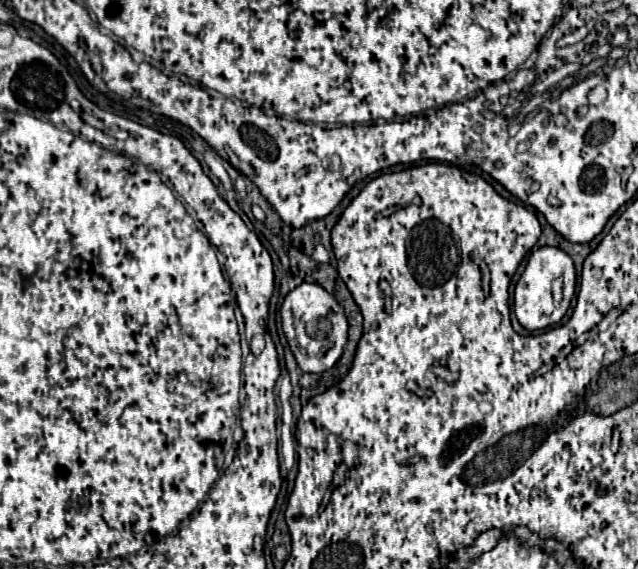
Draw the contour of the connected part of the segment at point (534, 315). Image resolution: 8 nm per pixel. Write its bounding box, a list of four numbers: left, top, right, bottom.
[514,246,576,332]

